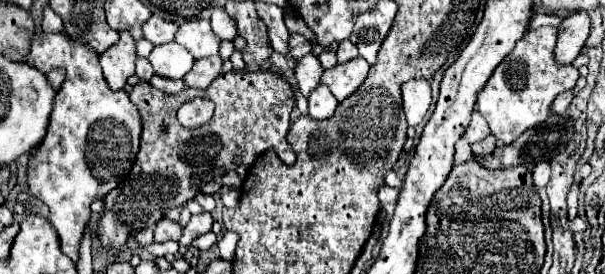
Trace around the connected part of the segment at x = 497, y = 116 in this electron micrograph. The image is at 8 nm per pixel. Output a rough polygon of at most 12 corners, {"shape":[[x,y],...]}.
{"shape":[[556,27],[526,31],[478,93],[512,143],[580,77],[554,61]]}

